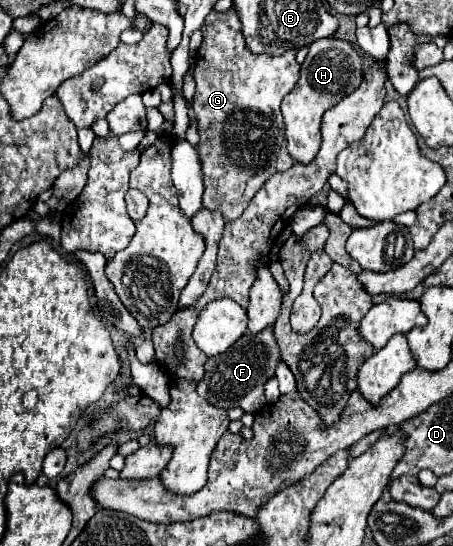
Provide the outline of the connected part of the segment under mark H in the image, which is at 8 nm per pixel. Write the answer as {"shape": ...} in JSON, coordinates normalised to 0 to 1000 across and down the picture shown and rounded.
{"shape":[[[742,70],[698,73],[675,103],[675,114],[662,128],[662,147],[653,161],[623,183],[623,212],[631,227],[636,278],[653,297],[684,300],[706,275],[706,220],[720,201],[742,194],[751,179],[768,176],[799,150],[799,103],[764,77]]]}

